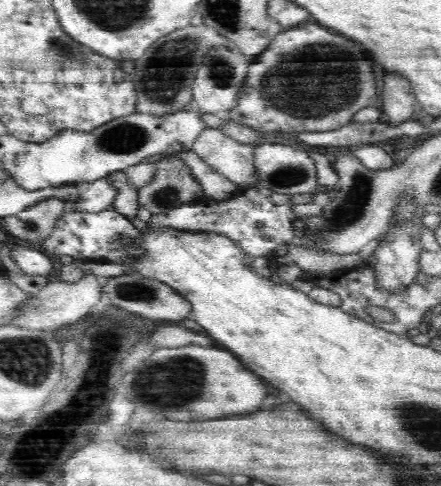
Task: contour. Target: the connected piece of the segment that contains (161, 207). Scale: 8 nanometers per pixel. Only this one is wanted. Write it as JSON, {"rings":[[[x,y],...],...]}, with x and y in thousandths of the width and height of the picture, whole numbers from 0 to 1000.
{"rings":[[[390,315],[381,325],[372,321],[363,331],[349,333],[356,346],[354,360],[340,370],[338,379],[313,389],[315,424],[336,432],[345,442],[372,440],[408,422],[422,422],[440,412],[467,409],[458,383],[433,362],[433,350],[404,327],[404,317],[408,315]]]}

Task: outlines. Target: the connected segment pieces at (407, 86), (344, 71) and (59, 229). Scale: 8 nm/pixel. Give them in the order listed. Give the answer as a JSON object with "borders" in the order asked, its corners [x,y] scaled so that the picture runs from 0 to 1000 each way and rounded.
{"borders":[[[[875,148],[866,177],[866,233],[875,235],[882,259],[905,259],[930,247],[943,218],[943,195],[932,169],[914,156]]],[[[721,49],[658,56],[630,68],[615,93],[571,121],[560,169],[565,183],[558,183],[542,216],[515,230],[510,241],[517,249],[571,263],[596,278],[649,272],[642,280],[664,280],[676,272],[762,267],[803,253],[798,243],[807,230],[816,230],[825,220],[844,220],[857,206],[839,119],[821,103],[812,103],[798,82],[753,70],[744,58],[730,58]]],[[[163,424],[136,440],[127,469],[113,488],[91,506],[109,527],[154,525],[168,533],[220,539],[243,533],[259,539],[324,537],[333,529],[333,510],[324,508],[324,481],[299,461],[295,451],[268,440],[254,428],[227,436],[172,436]]]]}

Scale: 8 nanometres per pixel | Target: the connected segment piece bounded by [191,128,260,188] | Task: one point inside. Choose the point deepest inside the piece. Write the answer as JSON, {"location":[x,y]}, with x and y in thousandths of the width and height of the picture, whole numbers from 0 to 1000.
{"location":[535,331]}

